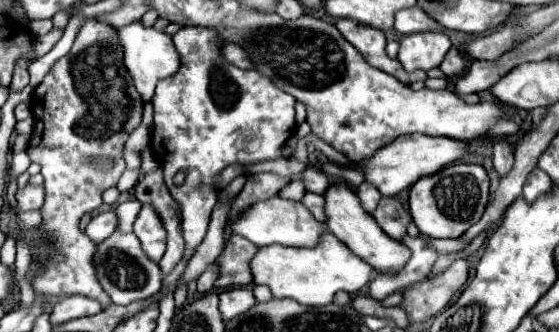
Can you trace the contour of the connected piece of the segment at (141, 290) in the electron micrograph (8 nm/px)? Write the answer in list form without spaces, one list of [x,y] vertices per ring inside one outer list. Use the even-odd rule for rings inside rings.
[[[115,230],[107,240],[99,242],[93,256],[93,266],[101,288],[109,294],[113,304],[131,304],[135,300],[145,300],[161,290],[161,270],[159,266],[141,250],[139,238],[129,232]]]

